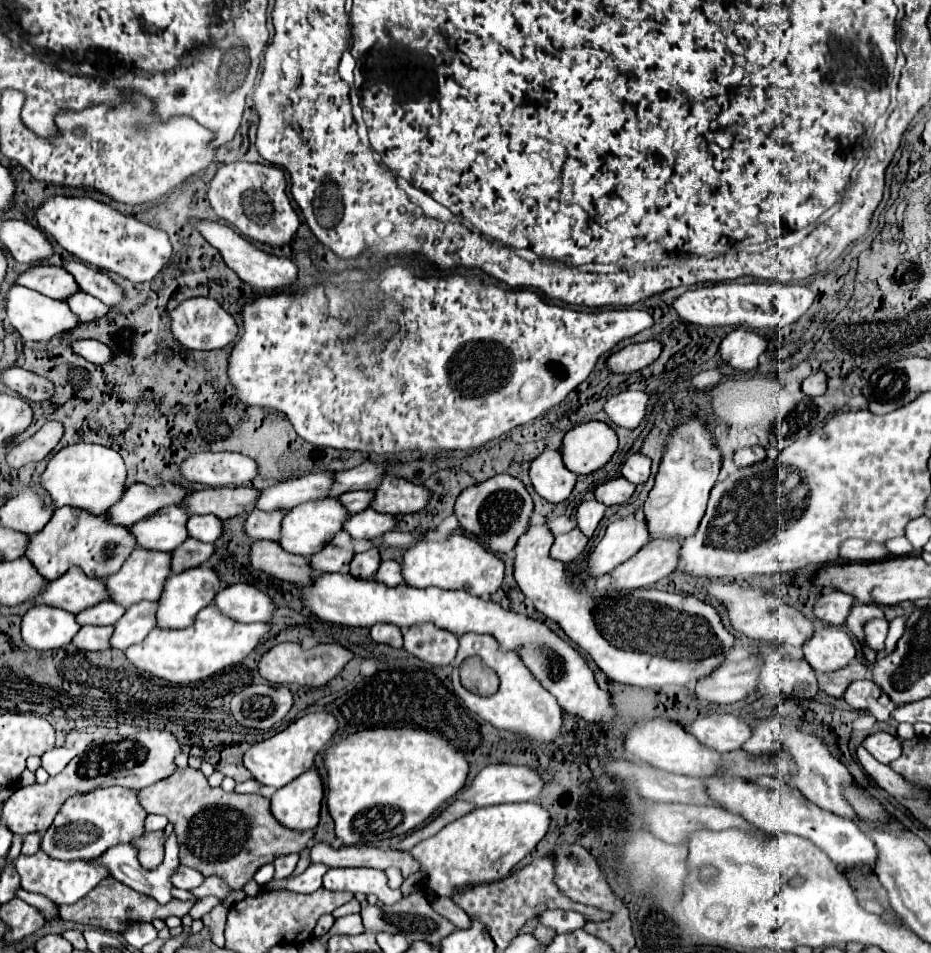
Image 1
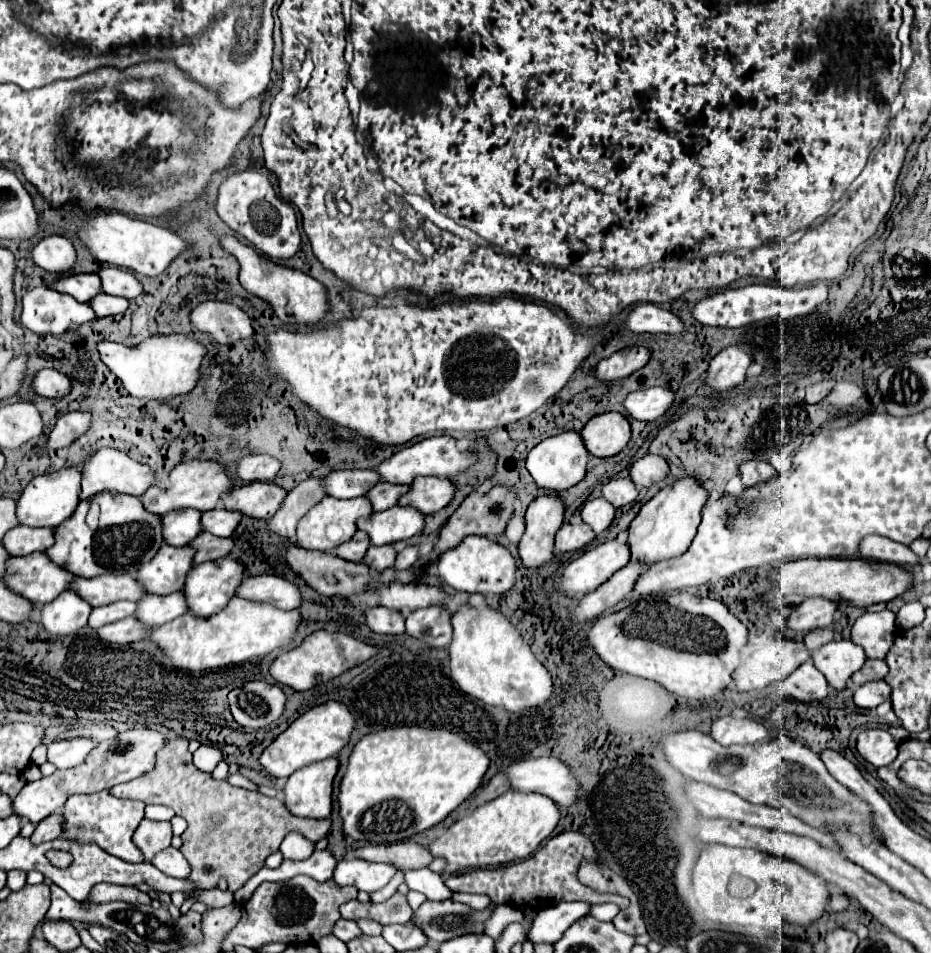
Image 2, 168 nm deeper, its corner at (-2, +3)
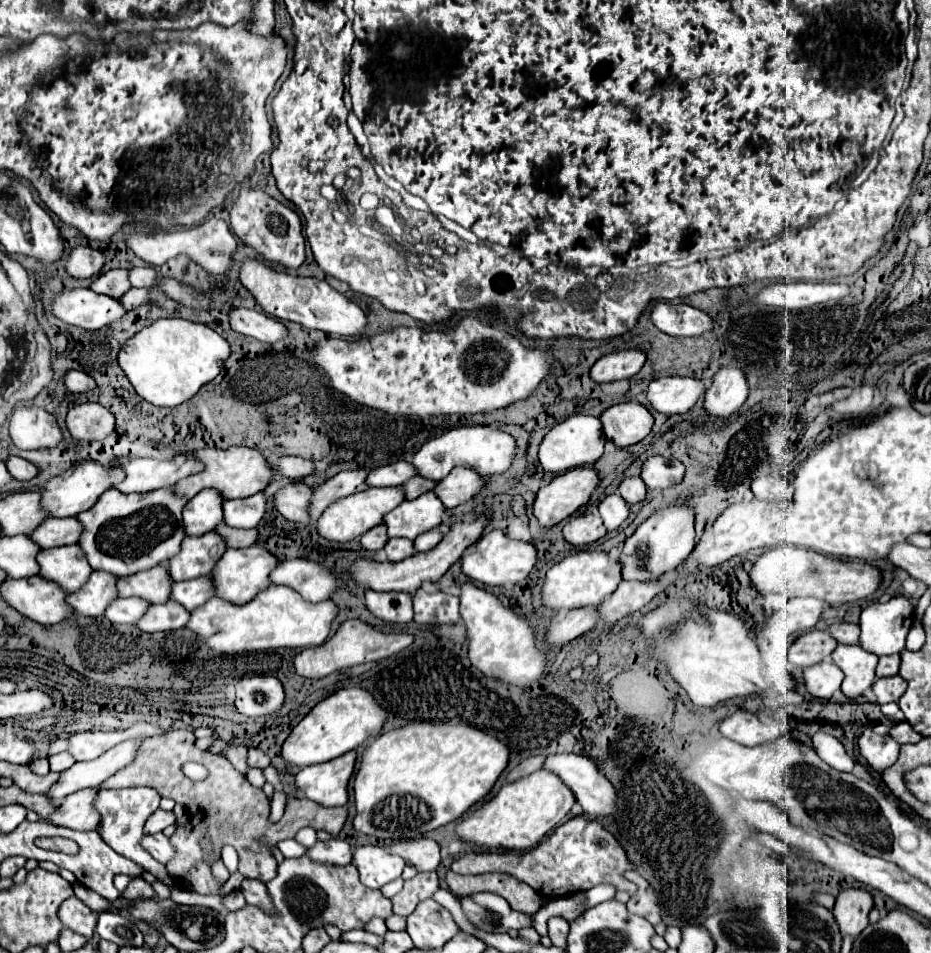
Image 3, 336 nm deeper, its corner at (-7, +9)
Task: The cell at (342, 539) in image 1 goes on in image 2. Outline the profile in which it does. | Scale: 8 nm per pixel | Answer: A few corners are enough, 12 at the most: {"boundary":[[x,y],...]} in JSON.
{"boundary":[[358,531],[350,541],[336,547],[336,555],[362,561],[370,543],[368,533]]}

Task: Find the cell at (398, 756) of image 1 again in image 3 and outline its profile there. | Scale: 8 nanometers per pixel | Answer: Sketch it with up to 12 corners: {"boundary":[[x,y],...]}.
{"boundary":[[409,723],[363,753],[355,831],[415,839],[461,817],[509,749]]}

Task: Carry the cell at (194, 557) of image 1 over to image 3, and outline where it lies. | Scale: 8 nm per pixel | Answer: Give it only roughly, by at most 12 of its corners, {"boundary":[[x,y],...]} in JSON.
{"boundary":[[225,523],[217,525],[217,535],[225,545],[251,547],[257,529],[233,529]]}

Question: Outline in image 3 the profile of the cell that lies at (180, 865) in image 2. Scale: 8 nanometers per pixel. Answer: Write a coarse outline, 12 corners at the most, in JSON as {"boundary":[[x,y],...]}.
{"boundary":[[163,833],[145,835],[141,843],[159,863],[175,857]]}

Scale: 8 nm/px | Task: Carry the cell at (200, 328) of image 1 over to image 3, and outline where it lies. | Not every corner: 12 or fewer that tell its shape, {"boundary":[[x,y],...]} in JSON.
{"boundary":[[243,307],[229,311],[233,331],[275,343],[287,335],[281,321]]}

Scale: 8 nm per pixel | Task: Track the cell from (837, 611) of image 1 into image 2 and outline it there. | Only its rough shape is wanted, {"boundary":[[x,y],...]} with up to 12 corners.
{"boundary":[[804,599],[788,615],[788,627],[808,633],[830,627],[838,603]]}

